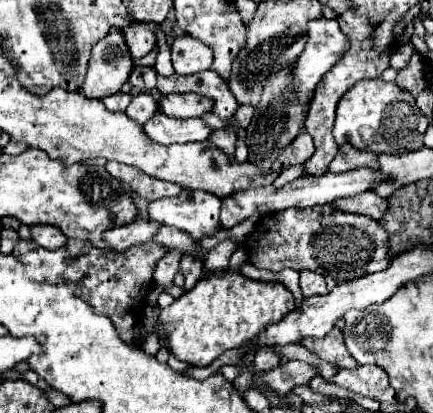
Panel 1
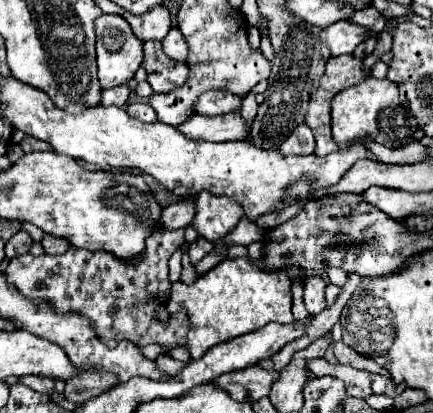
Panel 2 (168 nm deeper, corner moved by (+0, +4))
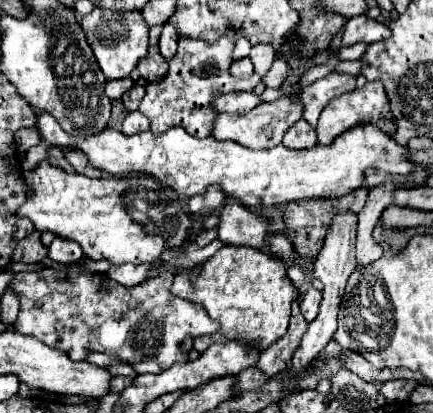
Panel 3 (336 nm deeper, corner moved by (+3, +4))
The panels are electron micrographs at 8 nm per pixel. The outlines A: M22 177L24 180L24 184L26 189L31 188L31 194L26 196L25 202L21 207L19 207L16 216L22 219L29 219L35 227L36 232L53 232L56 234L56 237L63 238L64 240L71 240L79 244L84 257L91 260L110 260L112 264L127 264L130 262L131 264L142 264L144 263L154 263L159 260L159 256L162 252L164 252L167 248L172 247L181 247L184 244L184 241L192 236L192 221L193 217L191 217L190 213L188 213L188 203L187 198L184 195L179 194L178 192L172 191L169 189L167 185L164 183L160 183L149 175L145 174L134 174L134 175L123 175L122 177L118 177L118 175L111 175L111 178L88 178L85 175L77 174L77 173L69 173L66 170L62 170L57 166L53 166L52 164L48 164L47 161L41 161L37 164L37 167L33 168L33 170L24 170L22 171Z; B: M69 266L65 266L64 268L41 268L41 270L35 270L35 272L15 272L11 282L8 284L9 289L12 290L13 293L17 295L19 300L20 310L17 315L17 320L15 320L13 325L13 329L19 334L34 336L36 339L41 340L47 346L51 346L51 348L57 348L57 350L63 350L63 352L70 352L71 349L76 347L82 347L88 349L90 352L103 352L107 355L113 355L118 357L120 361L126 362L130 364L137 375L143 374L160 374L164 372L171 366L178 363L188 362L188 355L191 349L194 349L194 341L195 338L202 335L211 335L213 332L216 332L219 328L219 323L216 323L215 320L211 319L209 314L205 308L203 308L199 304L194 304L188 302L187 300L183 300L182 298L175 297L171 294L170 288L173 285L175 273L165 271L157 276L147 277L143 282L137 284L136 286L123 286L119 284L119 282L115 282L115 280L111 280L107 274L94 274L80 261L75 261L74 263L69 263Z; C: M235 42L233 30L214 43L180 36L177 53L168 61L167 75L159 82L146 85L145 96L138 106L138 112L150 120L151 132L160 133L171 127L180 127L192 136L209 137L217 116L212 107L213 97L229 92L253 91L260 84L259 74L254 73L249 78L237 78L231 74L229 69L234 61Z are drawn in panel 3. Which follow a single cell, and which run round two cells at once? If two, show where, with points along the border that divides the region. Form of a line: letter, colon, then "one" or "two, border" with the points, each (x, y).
A: one
B: one
C: one

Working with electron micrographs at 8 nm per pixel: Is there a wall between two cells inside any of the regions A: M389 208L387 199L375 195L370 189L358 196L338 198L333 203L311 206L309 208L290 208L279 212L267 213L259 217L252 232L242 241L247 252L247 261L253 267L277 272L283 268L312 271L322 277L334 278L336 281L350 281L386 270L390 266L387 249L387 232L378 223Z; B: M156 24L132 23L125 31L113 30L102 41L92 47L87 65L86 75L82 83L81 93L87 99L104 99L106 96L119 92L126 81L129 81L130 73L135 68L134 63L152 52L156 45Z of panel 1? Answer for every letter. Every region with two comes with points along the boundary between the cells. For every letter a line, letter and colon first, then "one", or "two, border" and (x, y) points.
A: two, border (332, 204), (335, 209), (368, 215), (377, 221)
B: two, border (123, 31), (122, 38), (125, 41), (130, 58), (134, 62)

